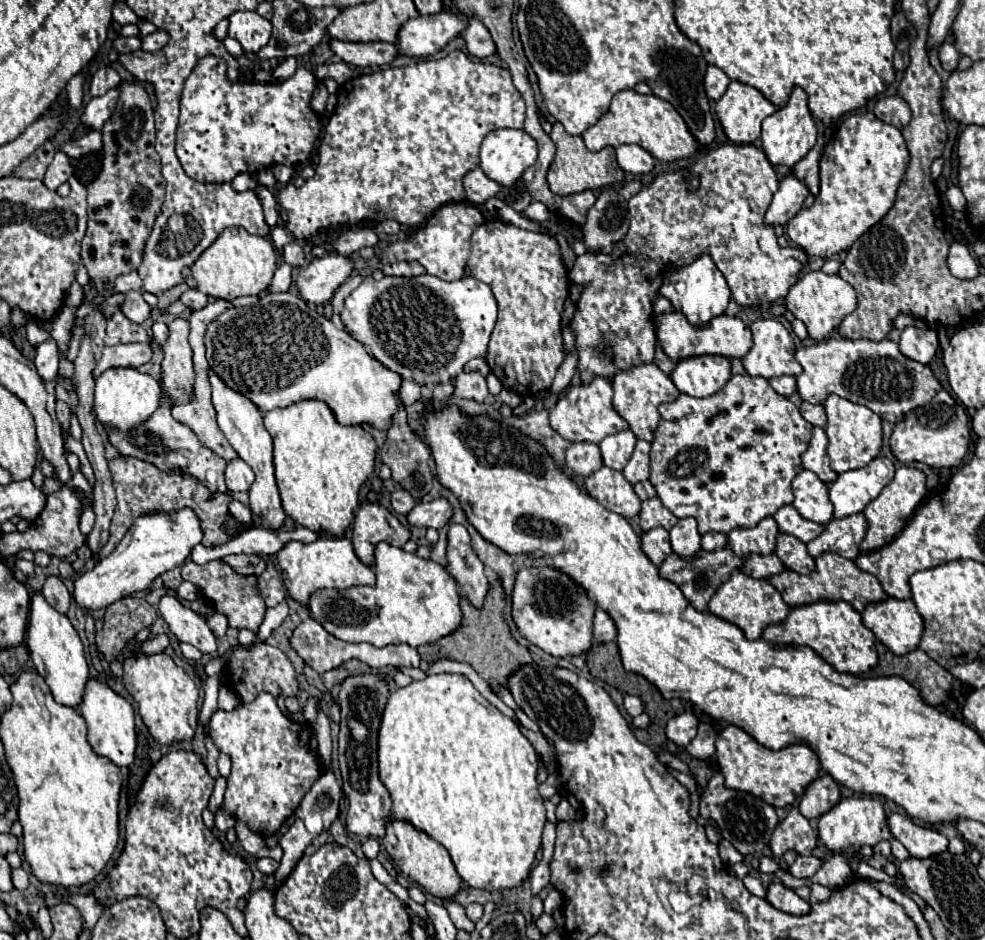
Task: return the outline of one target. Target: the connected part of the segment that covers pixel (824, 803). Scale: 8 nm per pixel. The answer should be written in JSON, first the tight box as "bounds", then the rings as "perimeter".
{"bounds":[799,775,841,817],"perimeter":[[[823,775],[819,779],[815,779],[805,795],[801,797],[799,803],[799,811],[807,817],[821,817],[823,813],[827,813],[831,807],[835,807],[841,799],[841,791],[839,791],[839,783],[831,777],[831,775]]]}

